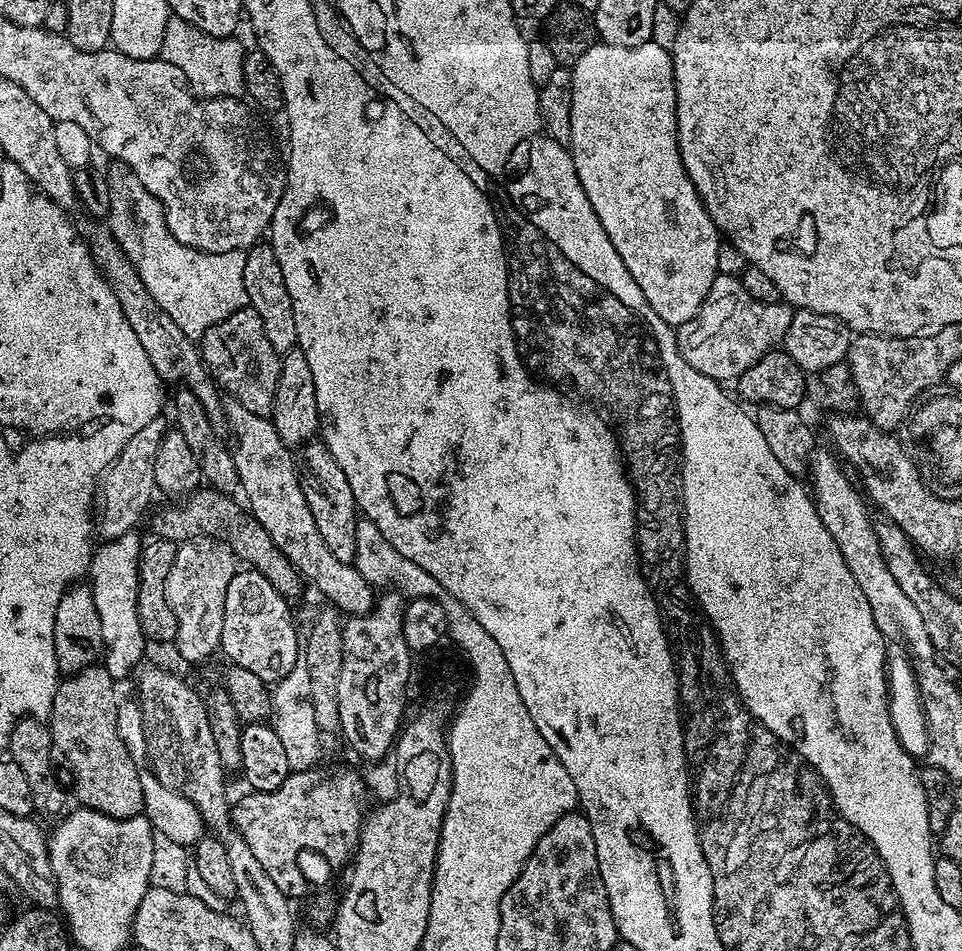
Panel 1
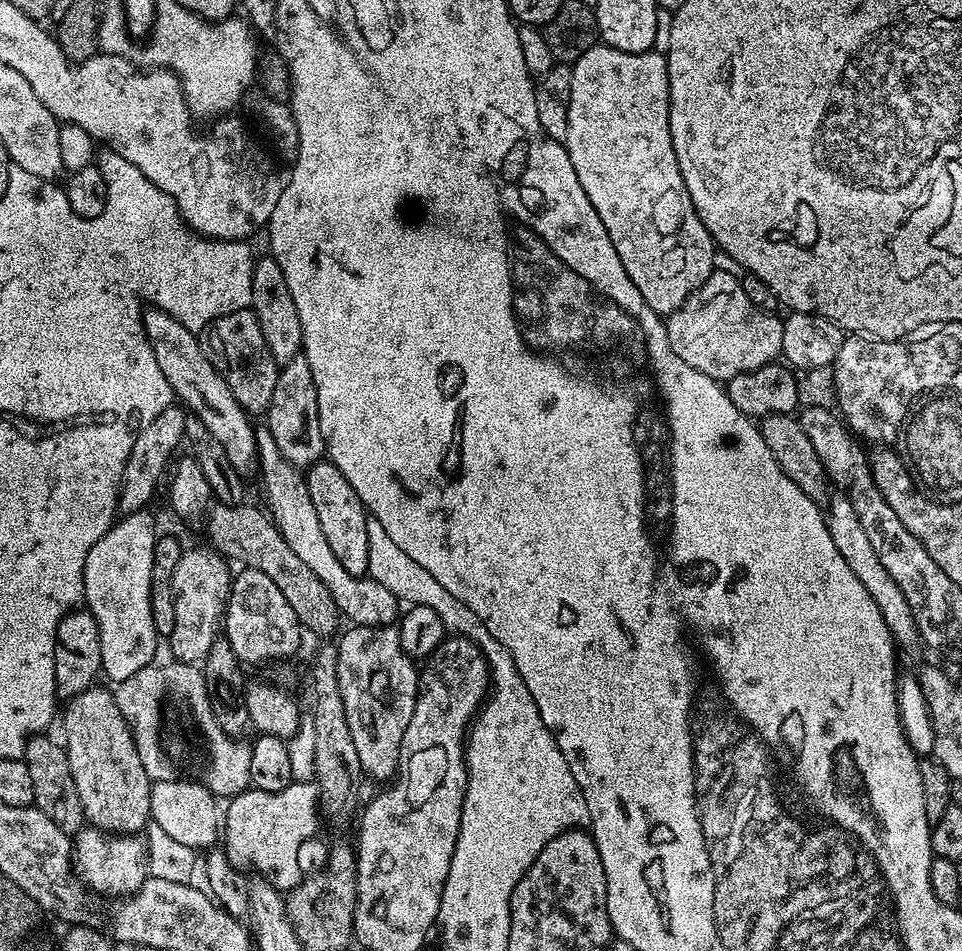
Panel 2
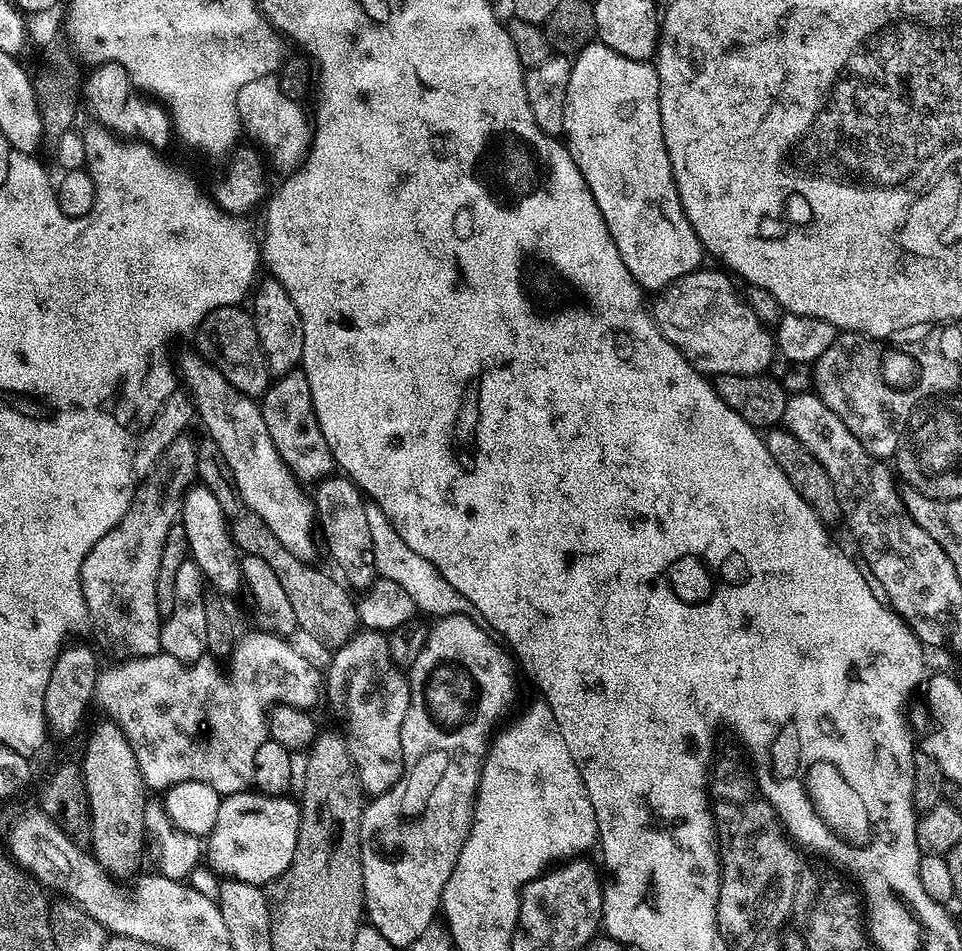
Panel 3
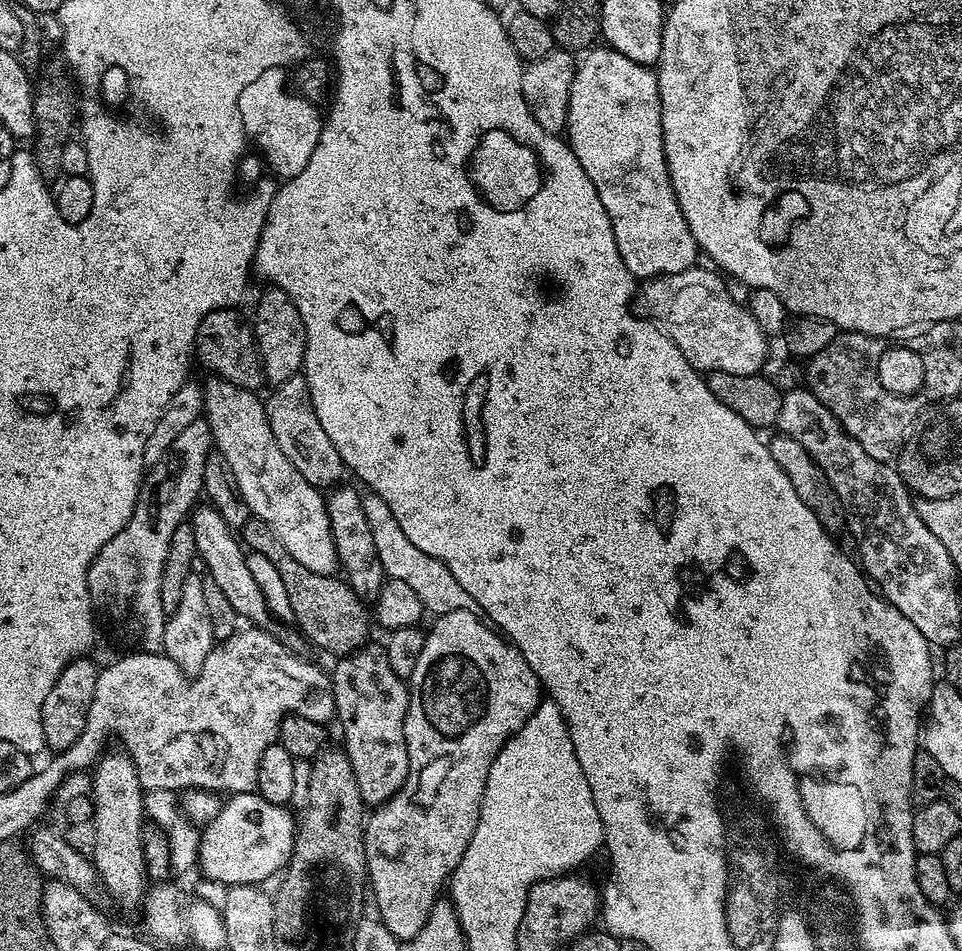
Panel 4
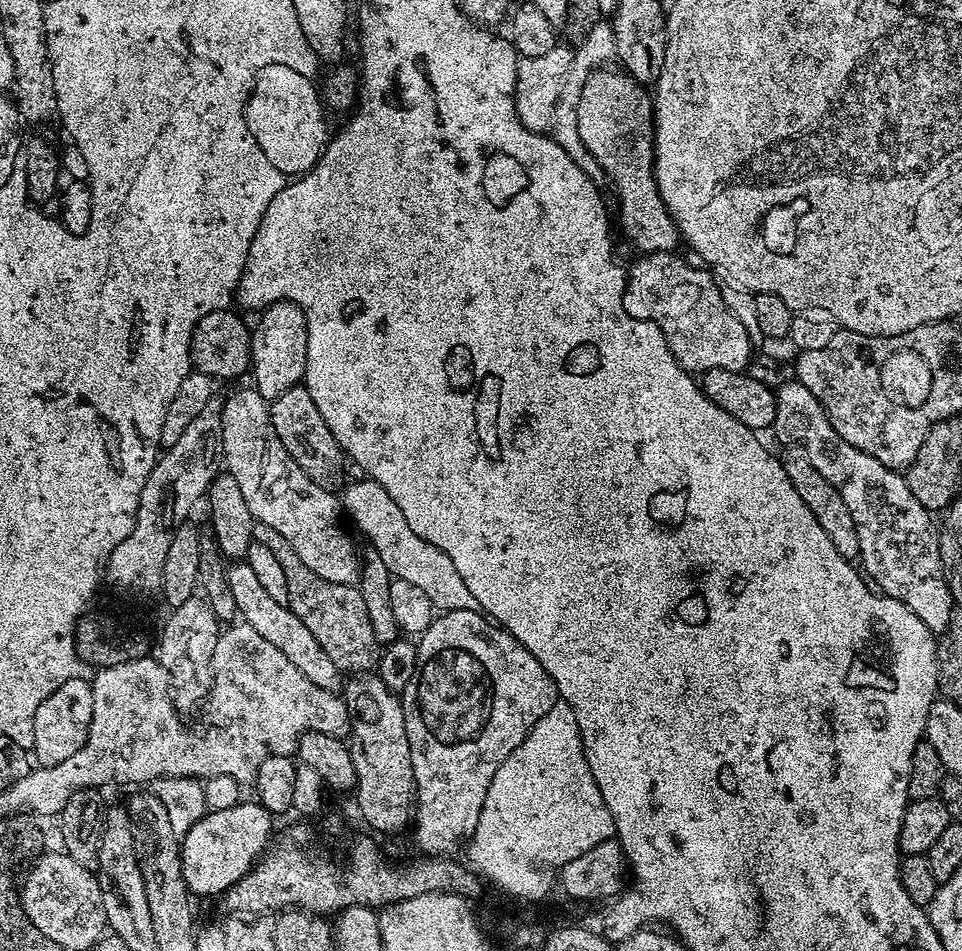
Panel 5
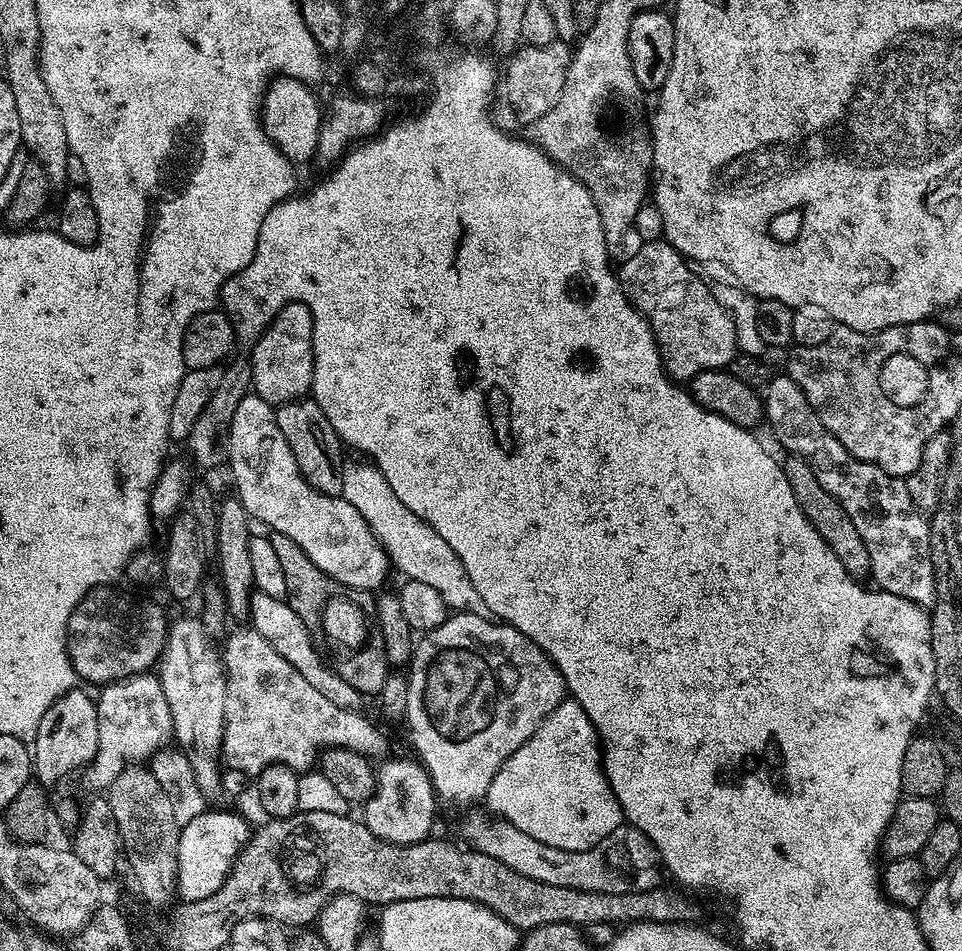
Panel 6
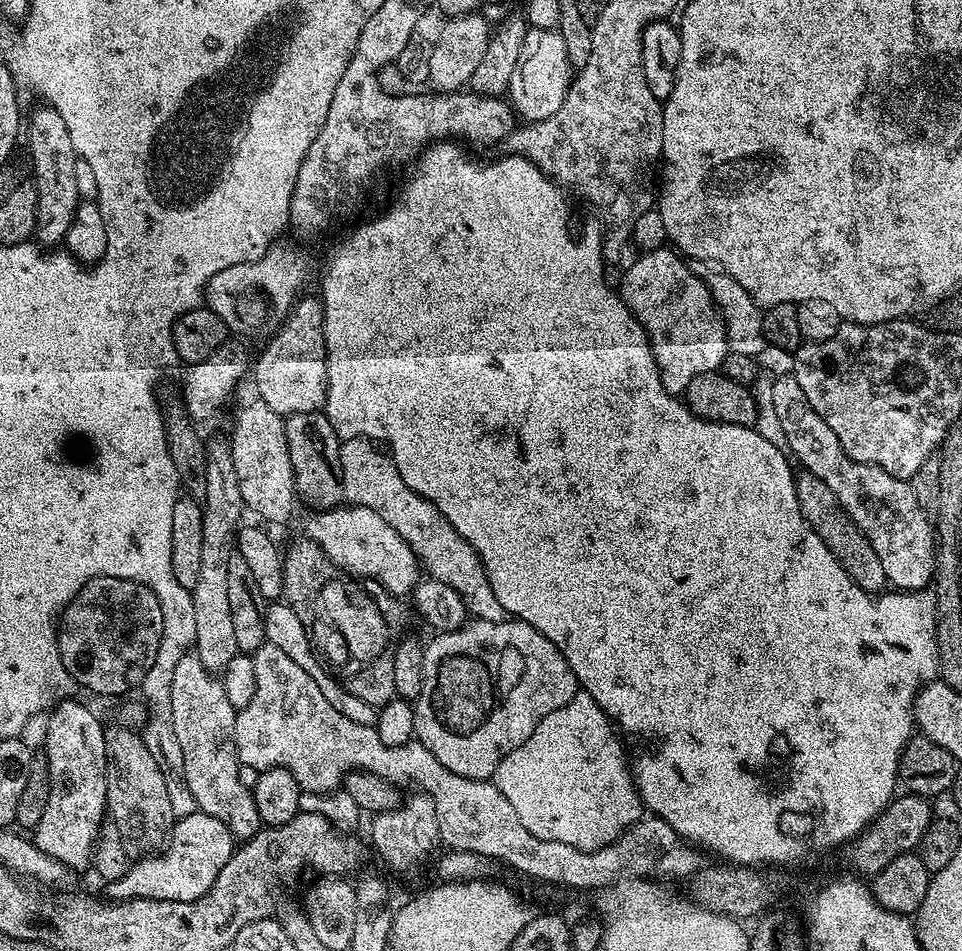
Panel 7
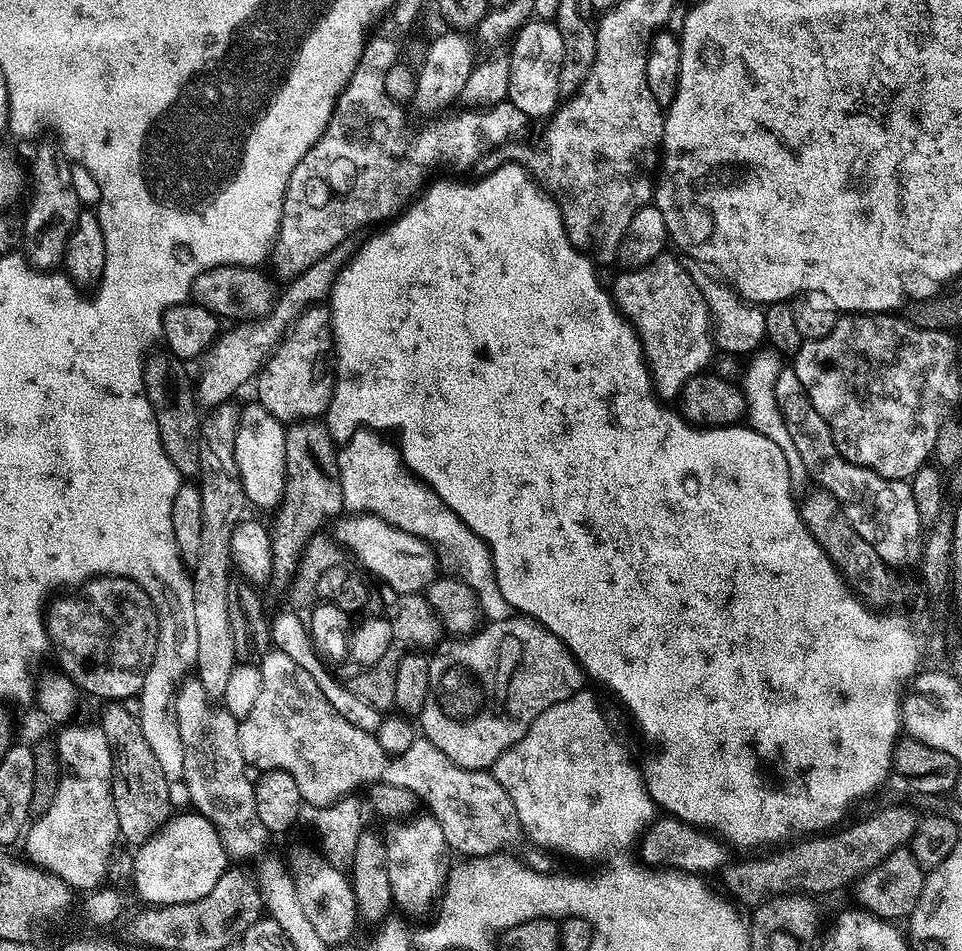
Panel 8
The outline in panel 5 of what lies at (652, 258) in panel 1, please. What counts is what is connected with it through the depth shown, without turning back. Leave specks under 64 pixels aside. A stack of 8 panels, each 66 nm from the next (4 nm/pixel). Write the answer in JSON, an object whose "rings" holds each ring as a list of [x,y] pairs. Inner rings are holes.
{"rings":[[[605,66],[582,86],[582,98],[576,107],[578,134],[600,161],[600,167],[612,179],[620,195],[620,220],[628,240],[640,254],[672,252],[678,244],[676,223],[670,218],[658,194],[654,175],[654,104],[650,92],[623,70],[611,72]]]}

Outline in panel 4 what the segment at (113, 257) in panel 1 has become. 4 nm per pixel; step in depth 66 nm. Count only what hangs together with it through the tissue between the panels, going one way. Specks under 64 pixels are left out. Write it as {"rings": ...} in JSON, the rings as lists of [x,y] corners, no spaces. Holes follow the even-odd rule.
{"rings":[[[208,378],[208,381],[203,381],[202,387],[204,389],[202,416],[207,420],[212,431],[215,451],[226,462],[226,466],[230,466],[230,474],[234,474],[234,482],[238,482],[238,490],[246,502],[249,513],[255,519],[266,522],[266,526],[270,526],[270,530],[278,534],[278,542],[282,542],[282,546],[290,550],[294,562],[302,562],[302,566],[306,566],[306,570],[314,570],[314,574],[333,575],[337,571],[338,561],[330,530],[330,518],[324,505],[325,497],[321,489],[306,482],[306,478],[302,478],[302,474],[294,470],[290,458],[286,458],[278,442],[274,442],[274,434],[266,418],[264,400],[256,397],[257,393],[253,389],[239,388],[219,378]]]}

